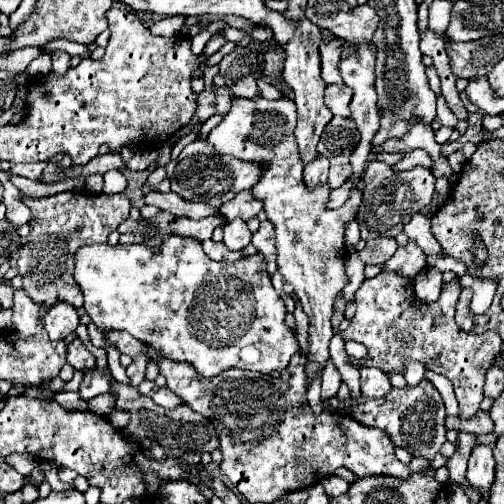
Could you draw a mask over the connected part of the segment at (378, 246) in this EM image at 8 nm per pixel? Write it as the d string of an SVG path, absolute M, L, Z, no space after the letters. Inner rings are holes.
M379 236L379 238L367 240L367 246L357 254L365 264L385 264L395 254L395 250L397 250L395 238Z

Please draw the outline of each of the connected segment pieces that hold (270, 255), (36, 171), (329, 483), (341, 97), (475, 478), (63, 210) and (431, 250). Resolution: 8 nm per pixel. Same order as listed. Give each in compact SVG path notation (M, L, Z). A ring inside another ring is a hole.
M261 222L259 230L253 234L253 246L265 256L269 274L277 272L277 250L275 250L275 228L271 222Z
M41 162L15 164L15 166L11 166L9 174L13 174L13 176L23 176L23 178L29 178L29 180L39 180L43 168L45 168L45 164L41 164Z
M327 476L321 484L323 484L325 488L329 488L329 494L331 494L331 496L345 494L347 488L349 488L349 482L345 482L343 478L337 478L337 476Z
M333 84L325 88L325 102L327 108L337 116L347 116L351 114L349 110L349 102L351 102L351 90L345 84Z
M489 446L473 448L467 466L467 482L473 486L483 498L487 498L493 482L495 482L495 458Z
M21 192L21 202L31 210L31 234L19 250L17 272L23 276L27 296L49 310L57 302L67 302L73 308L83 306L83 294L73 278L75 254L79 246L107 242L109 232L129 218L131 202L123 194L107 195L93 192L61 192L49 198L29 198Z
M415 214L409 224L405 224L405 234L411 242L417 242L425 254L443 254L443 248L431 234L431 222L425 214Z

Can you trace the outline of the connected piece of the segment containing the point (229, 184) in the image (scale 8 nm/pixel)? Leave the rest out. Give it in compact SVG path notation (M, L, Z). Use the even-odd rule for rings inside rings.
M195 140L167 166L167 178L171 180L171 190L177 192L179 196L193 200L193 202L209 202L211 206L219 208L225 200L239 194L241 190L251 190L251 186L255 186L255 182L259 182L259 178L263 176L263 170L265 170L263 164L239 162L239 158L219 156L211 150L211 144L207 144L205 140ZM197 156L199 156L199 166L201 166L199 180L195 176ZM183 162L187 164L187 170L179 170L179 164L183 164ZM175 178L177 178L177 182L175 182Z

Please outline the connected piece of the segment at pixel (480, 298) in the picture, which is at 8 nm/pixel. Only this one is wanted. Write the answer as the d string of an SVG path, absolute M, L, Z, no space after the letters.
M465 274L459 278L463 284L461 286L469 286L473 290L473 300L471 300L471 312L473 314L485 314L491 306L491 300L495 296L497 290L497 282L495 280L485 280L485 278L477 278L471 274Z

